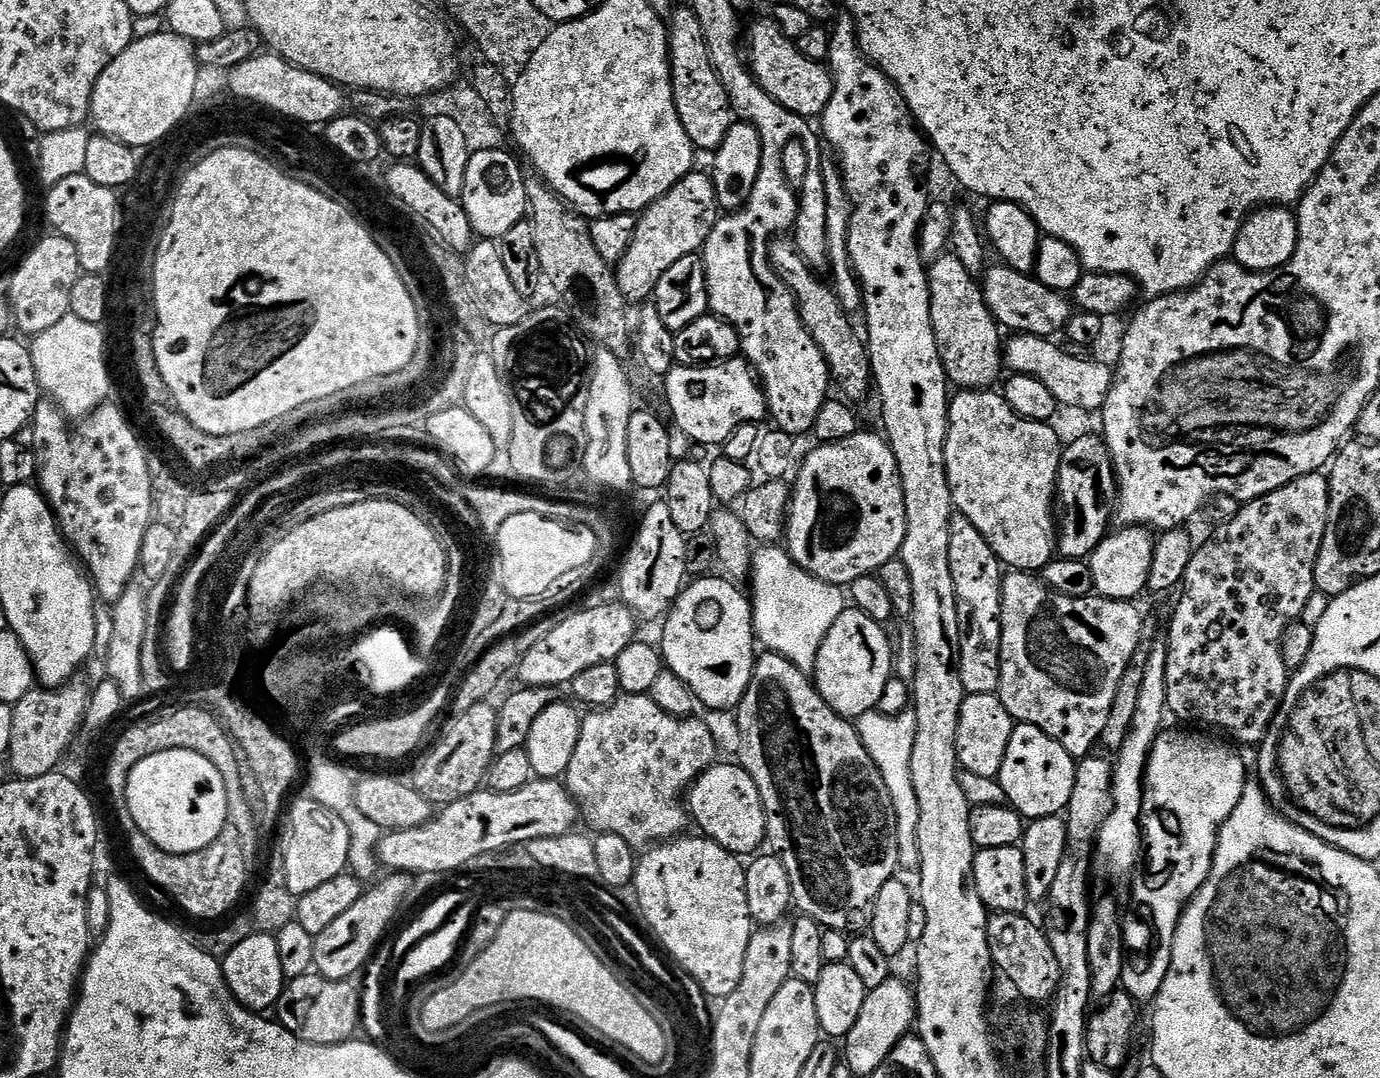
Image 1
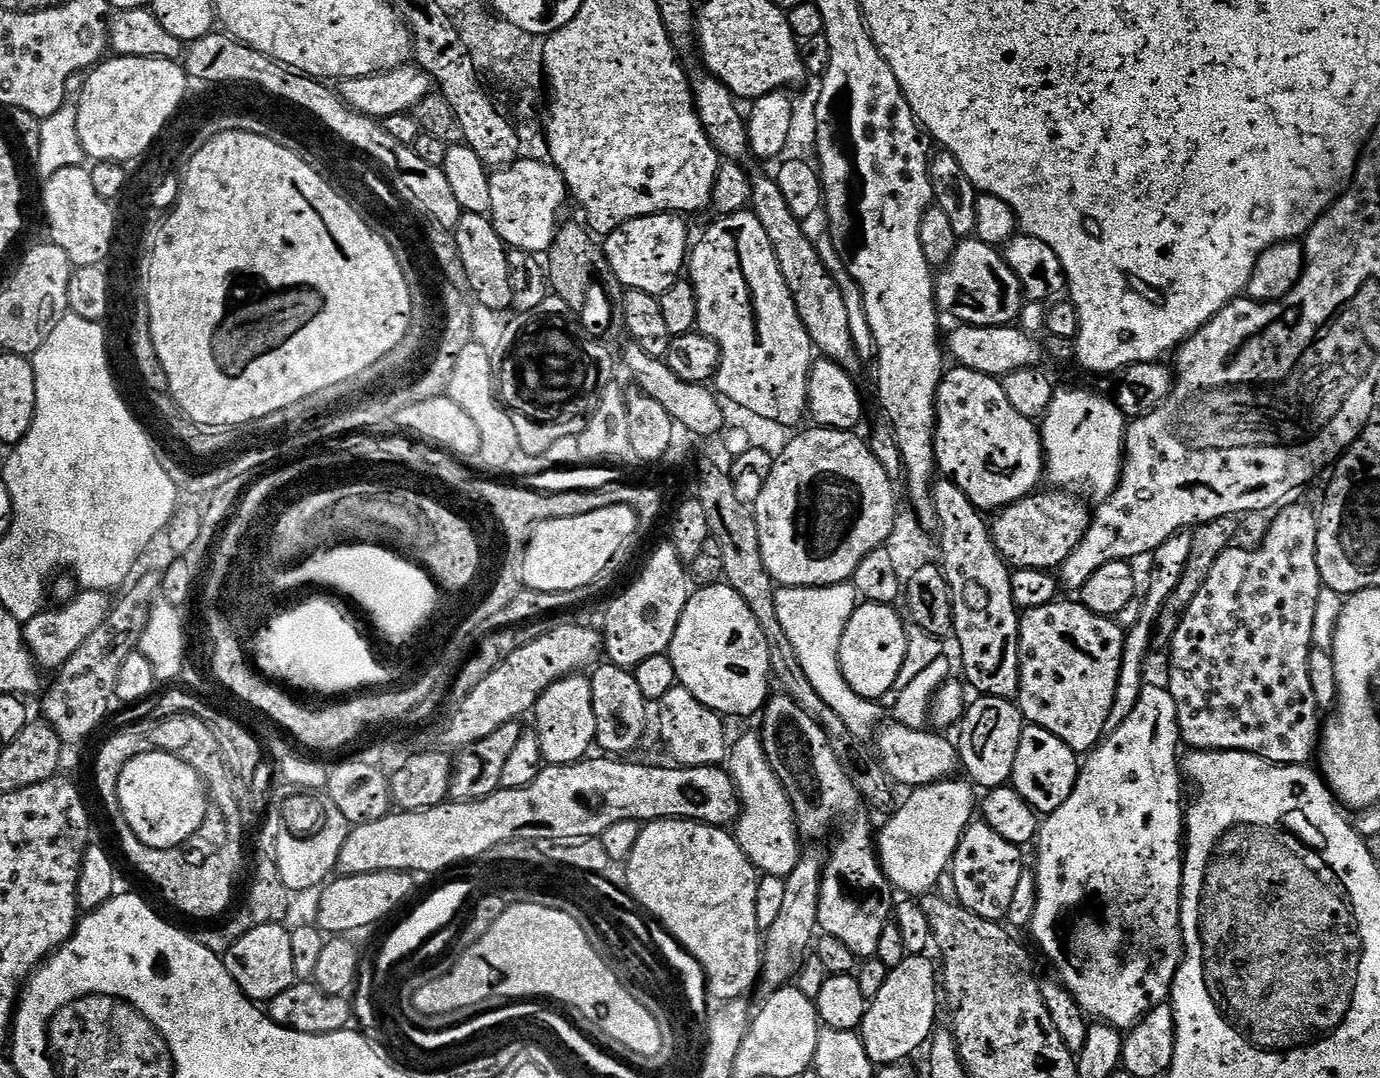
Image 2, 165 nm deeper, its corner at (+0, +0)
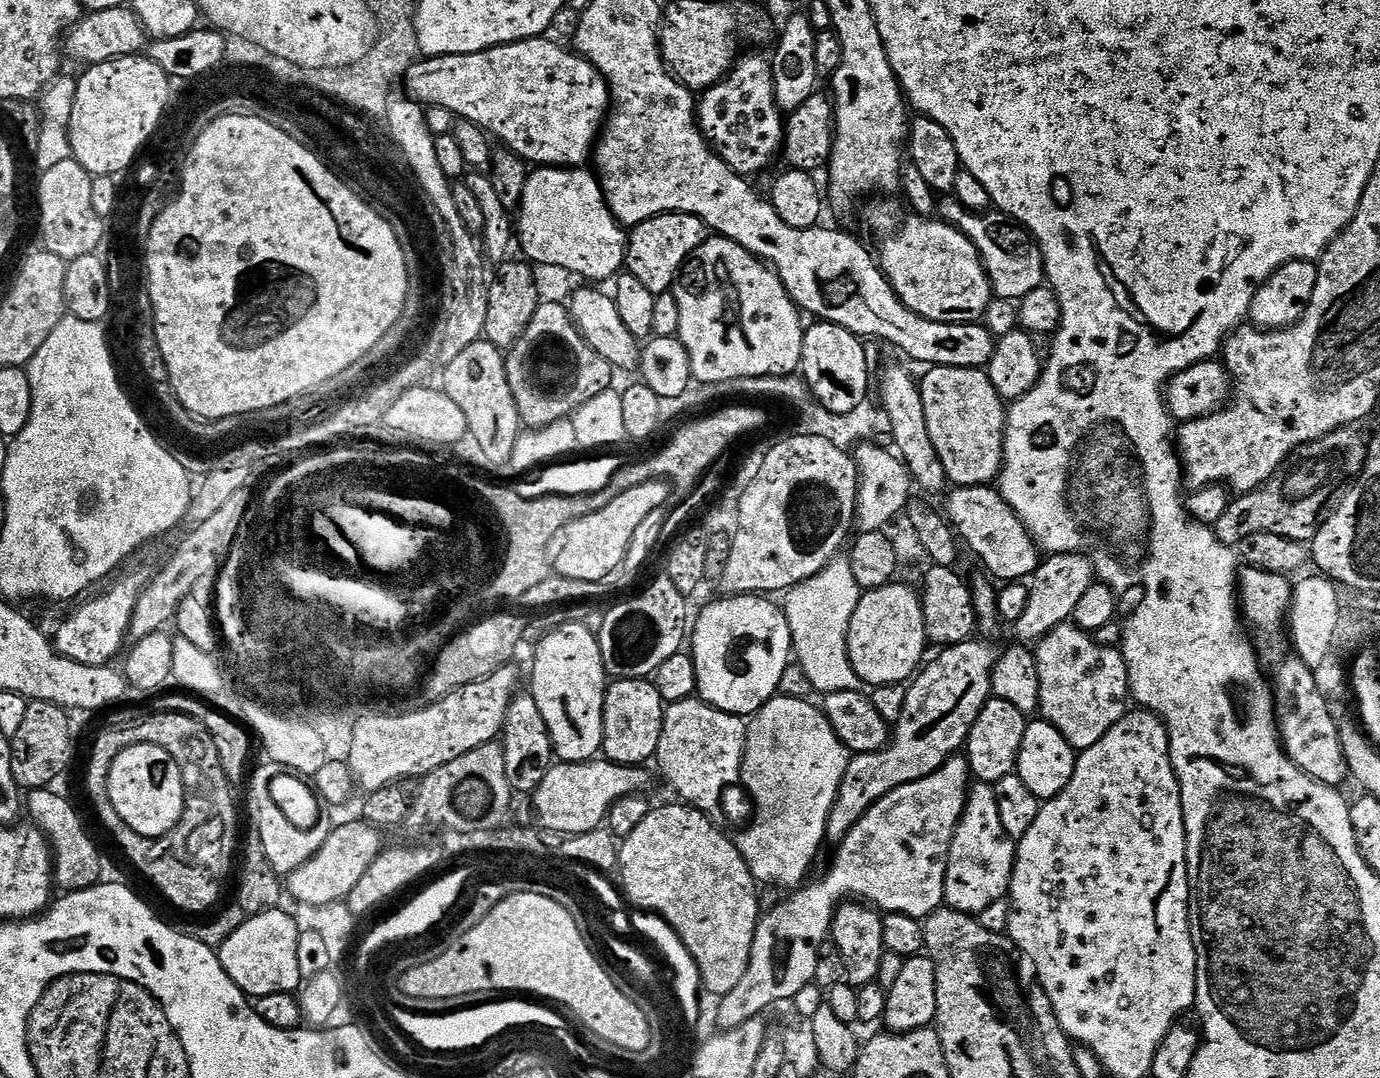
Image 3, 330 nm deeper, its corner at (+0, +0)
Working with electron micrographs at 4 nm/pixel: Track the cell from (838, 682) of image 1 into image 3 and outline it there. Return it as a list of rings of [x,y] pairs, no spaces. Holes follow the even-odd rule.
[[[900,583],[867,589],[854,610],[854,618],[850,618],[848,657],[855,679],[865,680],[869,686],[911,681],[921,667],[924,644],[929,643],[920,605],[921,593]]]

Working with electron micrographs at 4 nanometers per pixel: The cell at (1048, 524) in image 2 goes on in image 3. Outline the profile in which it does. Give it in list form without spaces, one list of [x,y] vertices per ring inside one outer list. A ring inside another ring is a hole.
[[[975,484],[973,488],[956,486],[947,496],[948,523],[955,535],[964,544],[968,543],[969,550],[988,567],[989,577],[997,576],[1000,582],[1024,582],[1040,567],[1041,549],[1032,539],[1027,526],[1018,518],[1018,514],[1014,514],[1012,507],[995,487],[982,484]]]

